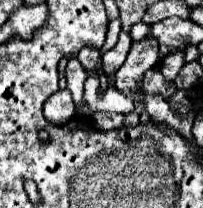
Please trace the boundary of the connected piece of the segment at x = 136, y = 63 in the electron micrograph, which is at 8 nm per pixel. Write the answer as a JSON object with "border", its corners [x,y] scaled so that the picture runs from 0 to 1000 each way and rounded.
{"border":[[[709,183],[650,212],[650,240],[601,308],[601,327],[571,346],[571,423],[640,462],[650,442],[700,442],[700,375],[709,346],[739,337],[778,298],[778,202]]]}

